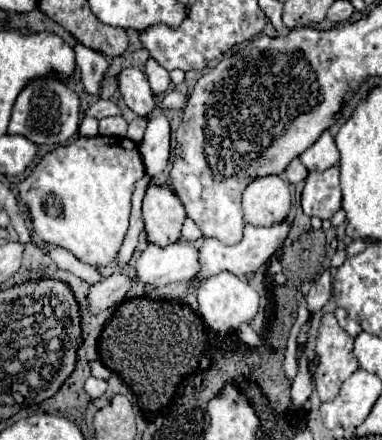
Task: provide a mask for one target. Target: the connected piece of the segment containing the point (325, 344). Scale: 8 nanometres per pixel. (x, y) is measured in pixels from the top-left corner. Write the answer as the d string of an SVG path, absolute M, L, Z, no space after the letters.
M324 314L318 338L316 338L316 366L314 366L314 382L320 394L320 400L332 400L342 382L358 370L358 360L352 352L352 336L344 332L334 314Z

